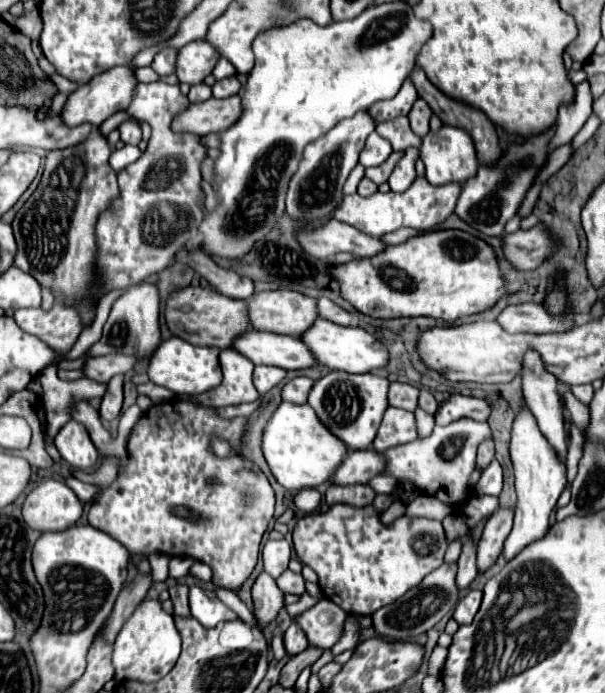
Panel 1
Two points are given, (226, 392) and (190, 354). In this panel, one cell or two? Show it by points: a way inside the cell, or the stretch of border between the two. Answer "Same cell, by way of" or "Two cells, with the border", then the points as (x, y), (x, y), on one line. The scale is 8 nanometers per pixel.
Two cells, with the border (180, 396), (200, 395), (221, 384), (223, 374), (219, 363), (220, 350)

